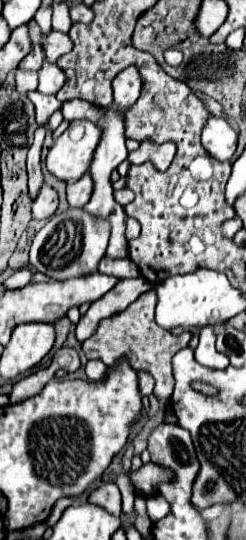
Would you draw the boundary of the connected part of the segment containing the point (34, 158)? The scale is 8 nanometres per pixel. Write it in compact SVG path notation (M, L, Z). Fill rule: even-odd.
M38 126L36 134L34 134L34 142L28 150L28 188L30 188L30 196L36 198L40 186L42 186L42 172L40 172L40 150L42 150L42 142L44 142L44 134L46 134L46 126Z

